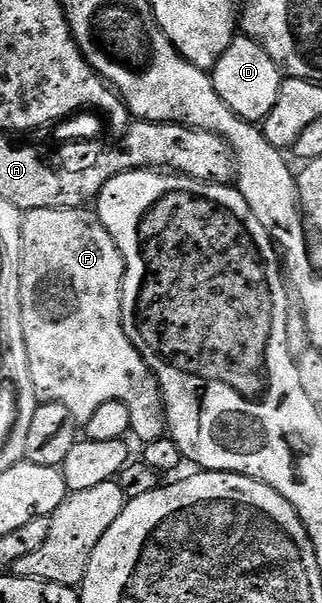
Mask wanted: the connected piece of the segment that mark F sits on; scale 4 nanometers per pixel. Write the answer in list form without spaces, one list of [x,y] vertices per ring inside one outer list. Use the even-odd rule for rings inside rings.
[[[91,207],[59,208],[58,210],[30,210],[24,213],[22,222],[22,254],[20,255],[22,270],[22,330],[26,333],[26,358],[30,358],[30,378],[34,382],[37,401],[49,404],[58,402],[70,410],[77,426],[82,426],[94,418],[98,406],[106,406],[106,402],[122,402],[126,410],[130,410],[133,425],[160,424],[166,420],[164,395],[160,389],[158,378],[150,370],[150,366],[142,358],[142,354],[130,342],[122,322],[122,286],[124,285],[124,259],[106,226],[102,226],[100,217]]]

